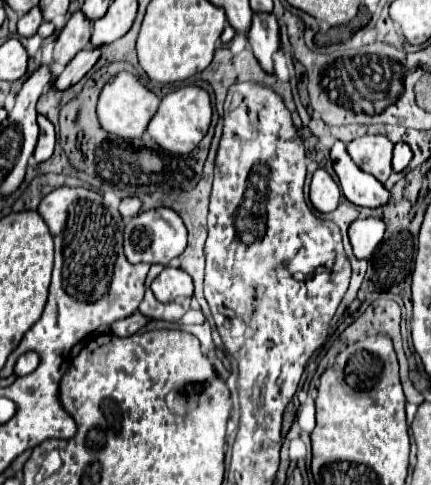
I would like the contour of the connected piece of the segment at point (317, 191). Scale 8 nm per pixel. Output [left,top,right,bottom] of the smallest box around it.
[310,169,340,213]

